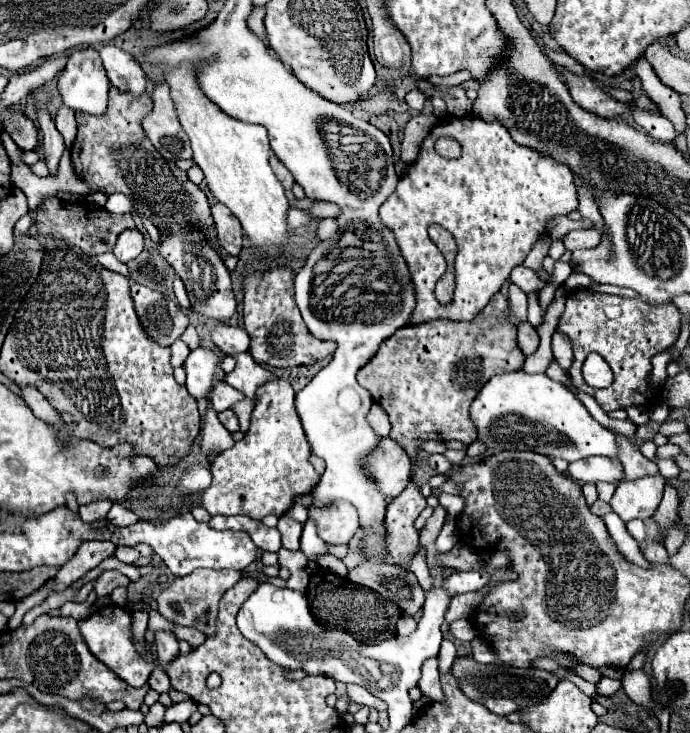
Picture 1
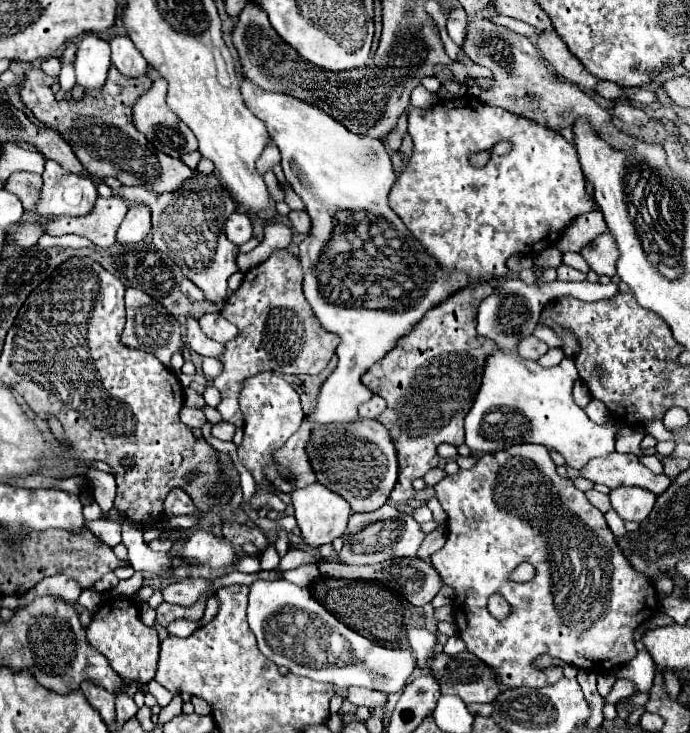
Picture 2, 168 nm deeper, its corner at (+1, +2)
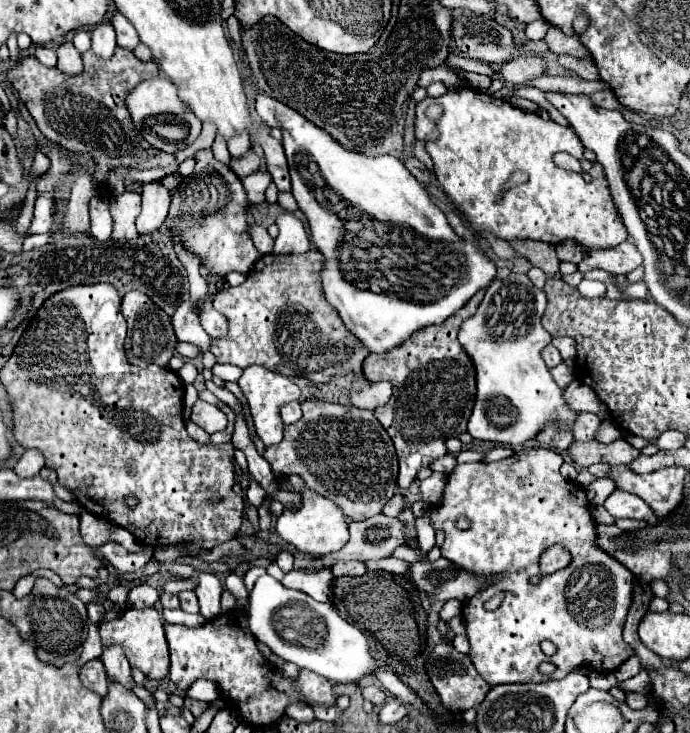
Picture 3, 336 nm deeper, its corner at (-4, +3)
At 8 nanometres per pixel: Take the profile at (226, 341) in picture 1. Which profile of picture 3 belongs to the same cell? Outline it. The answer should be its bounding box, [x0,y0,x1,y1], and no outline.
[200,308,228,338]

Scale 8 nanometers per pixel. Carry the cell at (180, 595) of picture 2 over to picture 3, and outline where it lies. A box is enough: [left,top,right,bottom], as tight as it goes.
[178,590,198,612]

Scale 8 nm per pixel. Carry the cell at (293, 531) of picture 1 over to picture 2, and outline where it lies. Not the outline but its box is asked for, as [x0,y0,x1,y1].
[275,529,289,557]

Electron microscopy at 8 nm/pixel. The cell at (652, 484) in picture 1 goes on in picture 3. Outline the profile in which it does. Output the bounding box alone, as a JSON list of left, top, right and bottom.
[604,490,656,522]

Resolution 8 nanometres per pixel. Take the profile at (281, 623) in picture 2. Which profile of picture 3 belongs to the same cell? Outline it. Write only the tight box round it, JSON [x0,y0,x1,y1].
[248,574,384,684]

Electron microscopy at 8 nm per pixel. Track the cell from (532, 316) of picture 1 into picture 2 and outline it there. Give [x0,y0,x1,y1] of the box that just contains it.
[533,325,561,347]

